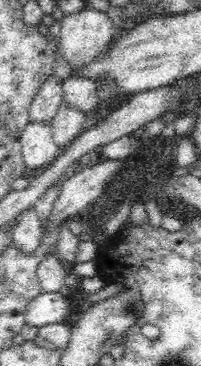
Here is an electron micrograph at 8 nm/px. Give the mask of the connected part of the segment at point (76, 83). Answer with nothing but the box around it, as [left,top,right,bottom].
[62,76,100,113]

